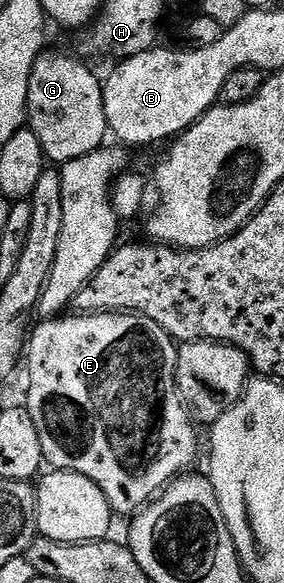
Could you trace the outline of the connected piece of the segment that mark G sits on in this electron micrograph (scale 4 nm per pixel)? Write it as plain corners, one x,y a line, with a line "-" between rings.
48,48
40,53
33,63
33,71
29,75
27,88
27,121
29,127
37,135
43,148
43,156
48,162
62,167
73,159
81,159
104,148
106,137
109,137
105,103
103,102
104,82
90,69
86,60
78,56
70,57
67,53
58,53
57,50

